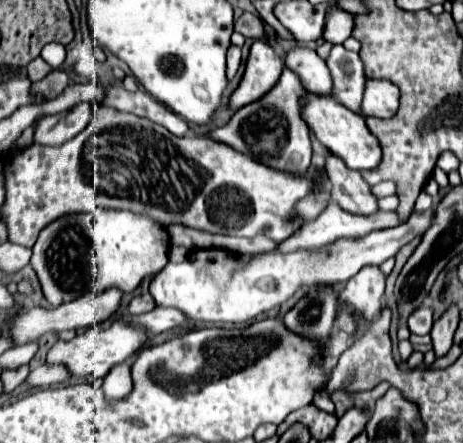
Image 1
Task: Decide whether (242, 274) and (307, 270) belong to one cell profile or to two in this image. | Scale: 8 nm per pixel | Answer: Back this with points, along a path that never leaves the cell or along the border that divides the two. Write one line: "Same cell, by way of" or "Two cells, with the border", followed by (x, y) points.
Same cell, by way of (275, 270)

